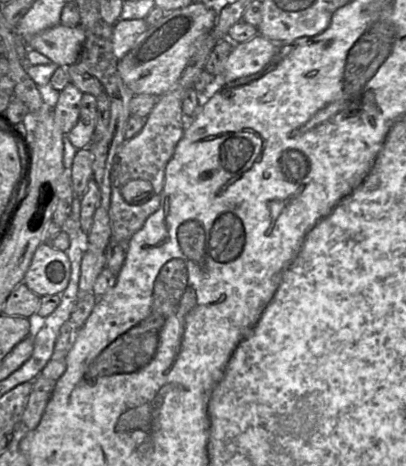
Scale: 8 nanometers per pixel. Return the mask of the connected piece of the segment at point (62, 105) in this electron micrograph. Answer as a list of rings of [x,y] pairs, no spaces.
[[[69,83],[55,97],[54,119],[64,135],[67,135],[78,121],[82,96],[83,93],[75,85]]]

